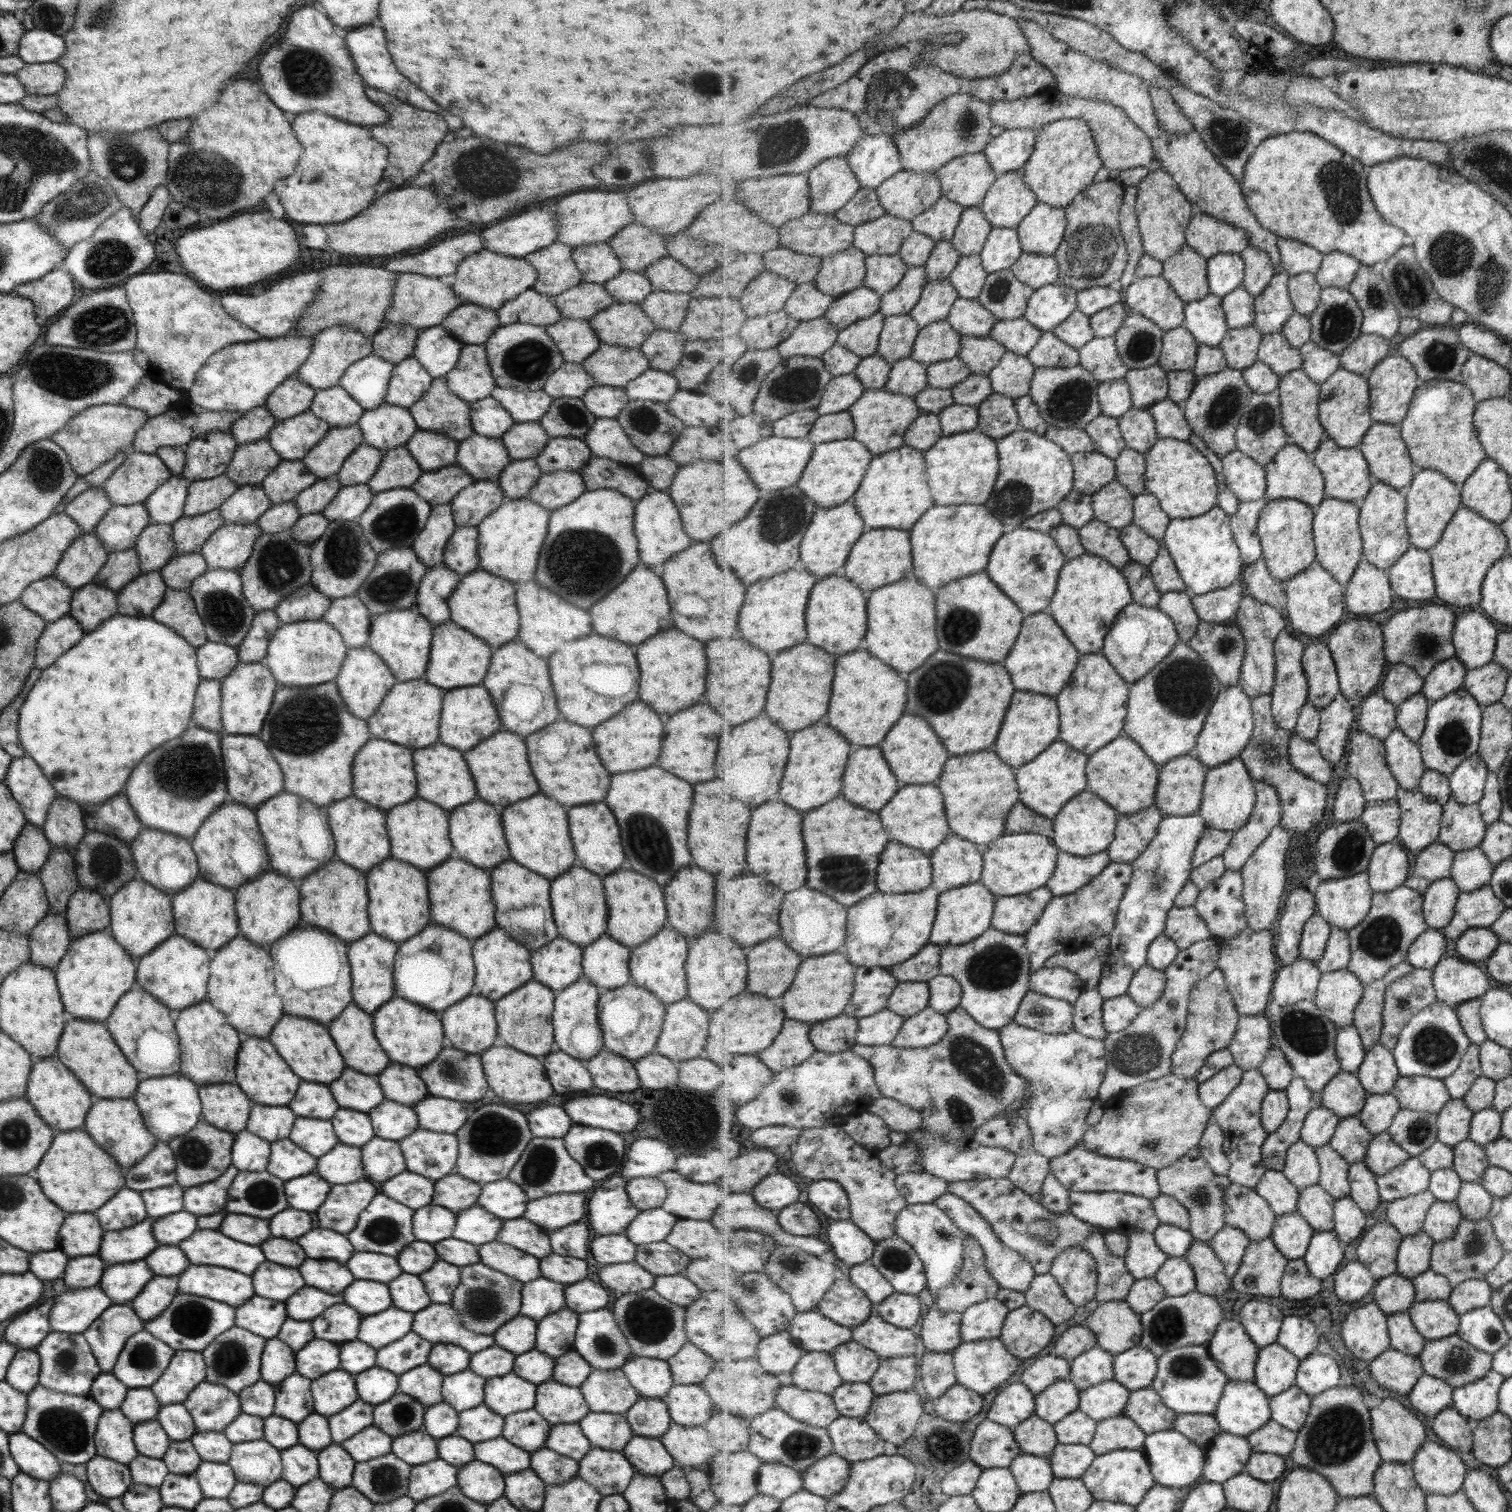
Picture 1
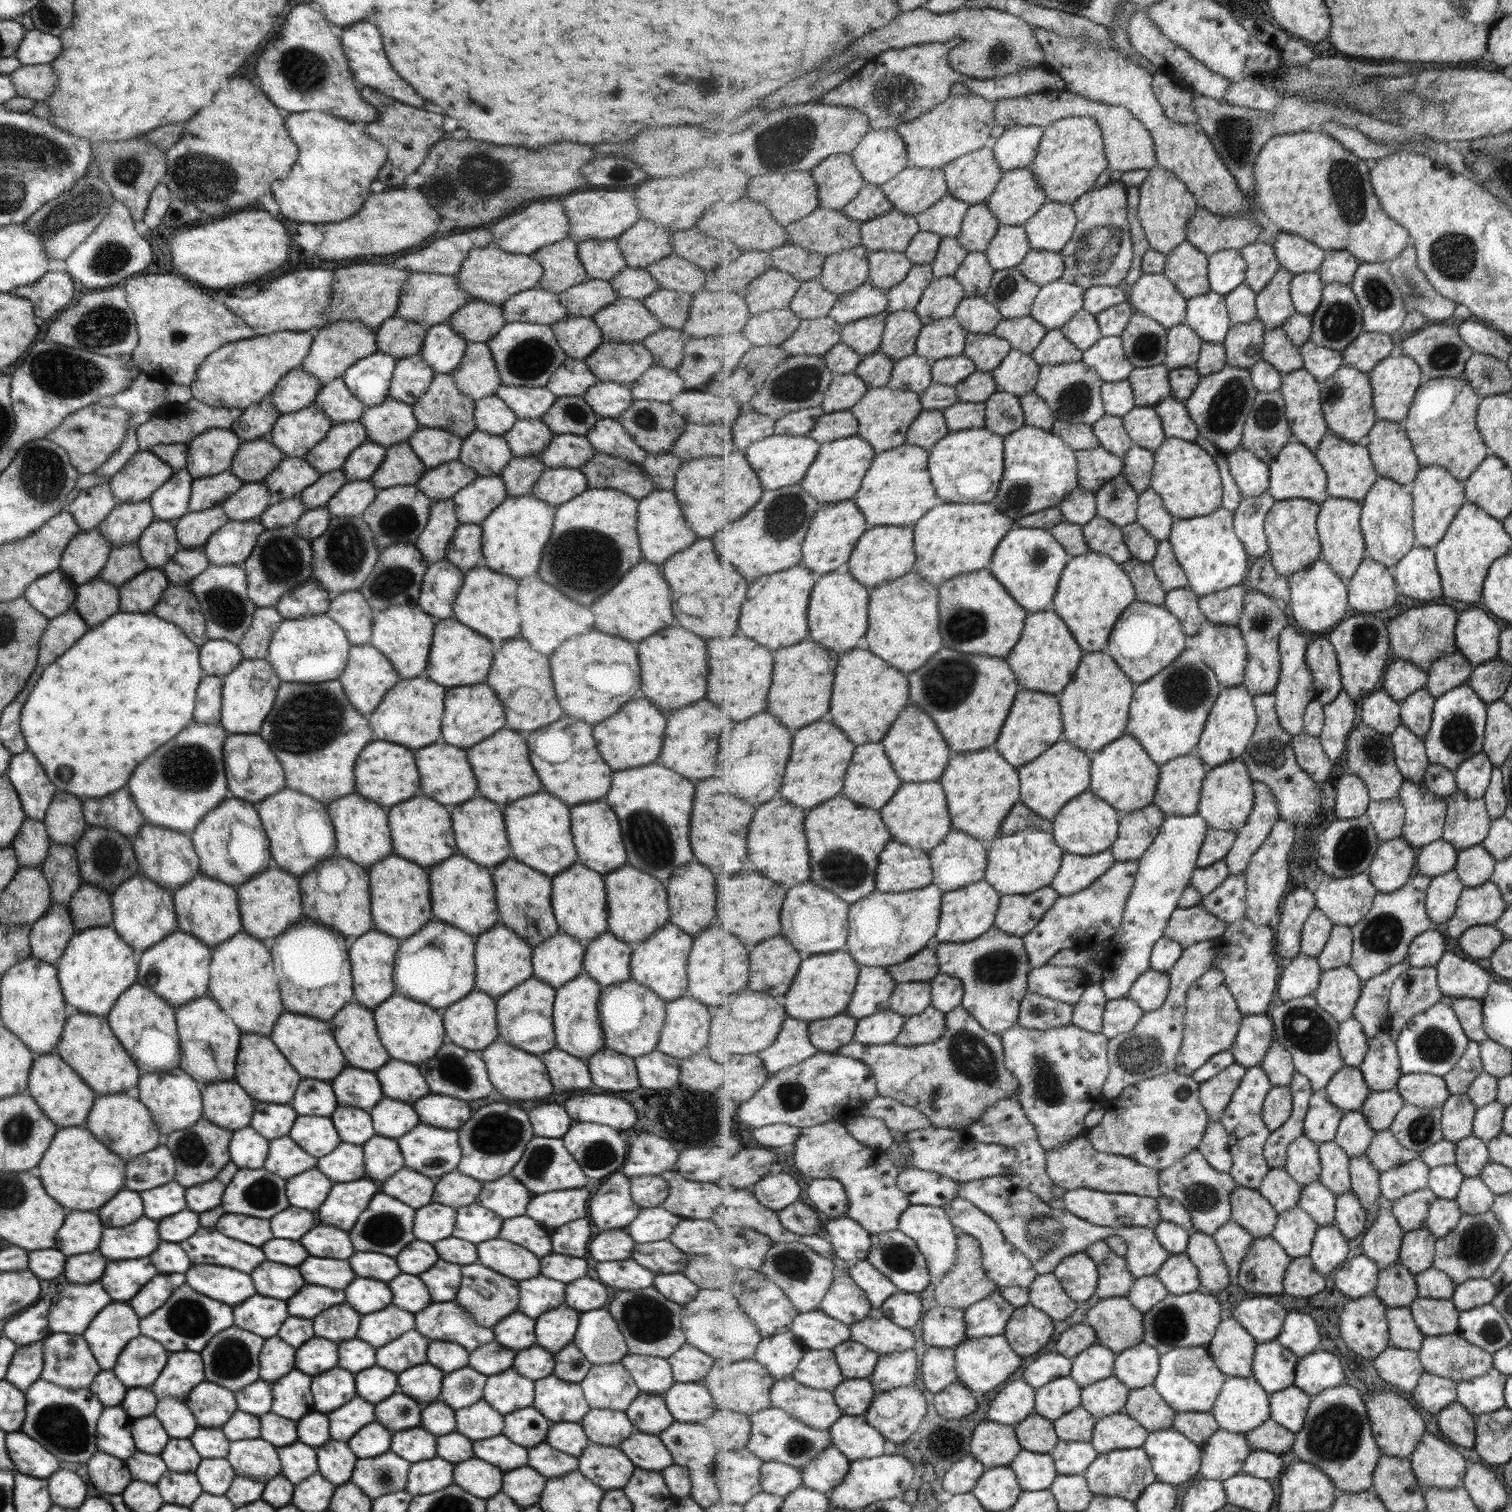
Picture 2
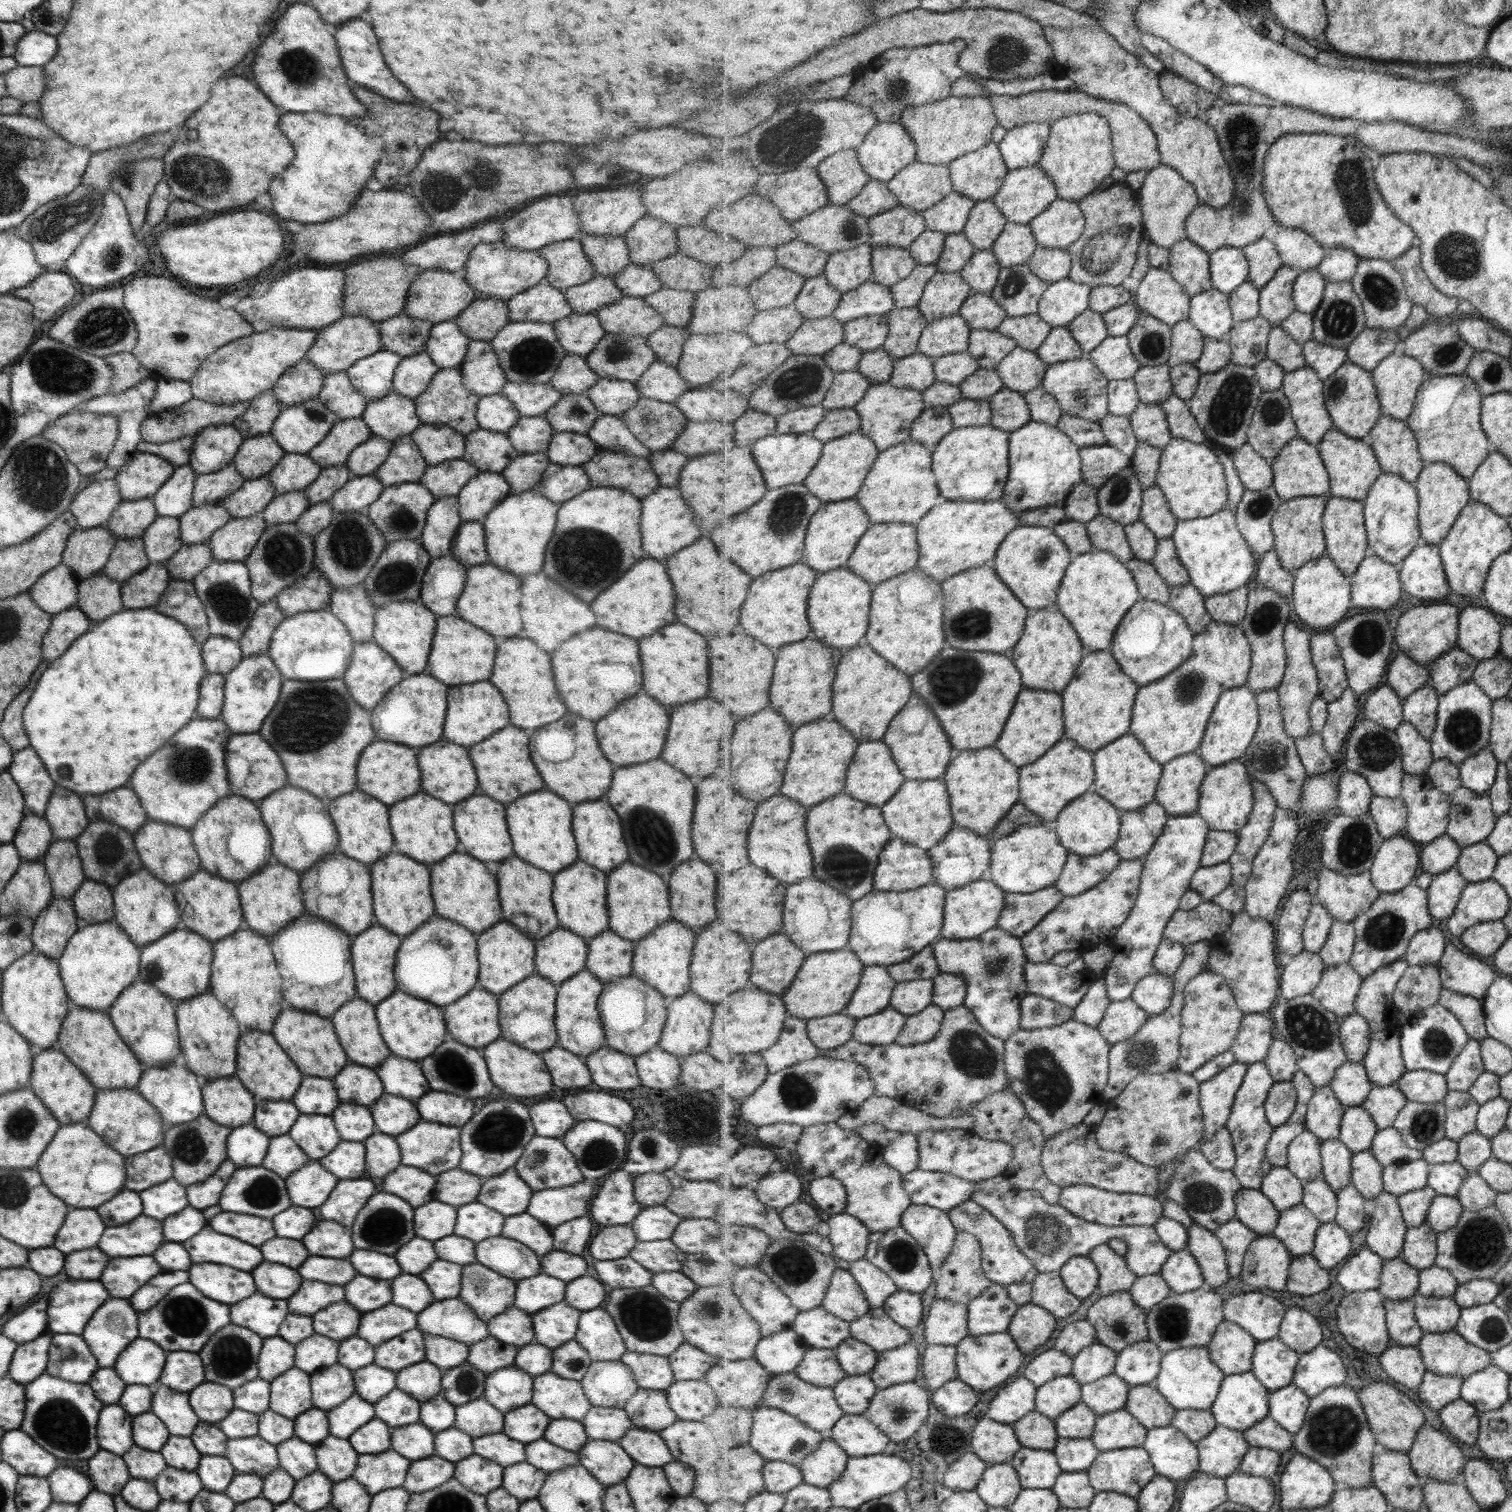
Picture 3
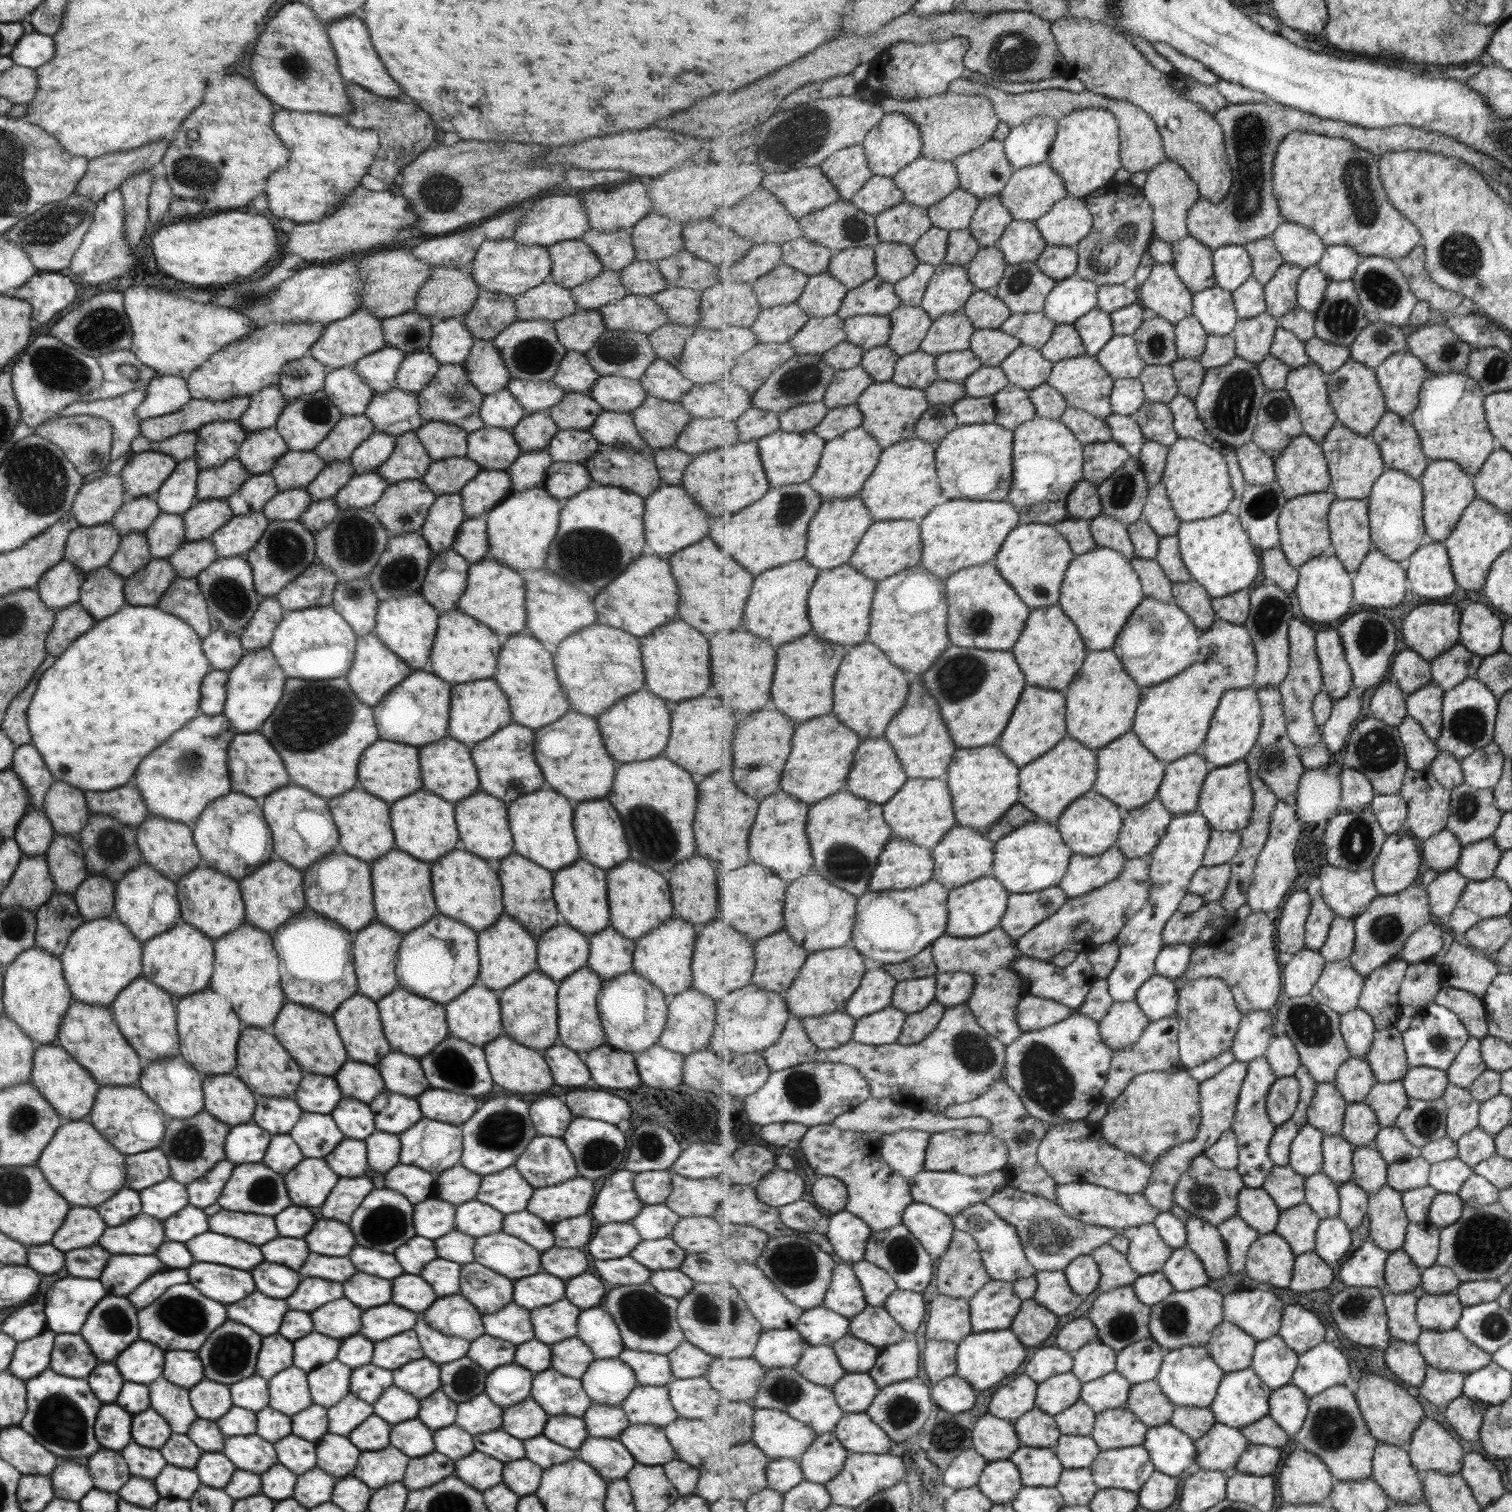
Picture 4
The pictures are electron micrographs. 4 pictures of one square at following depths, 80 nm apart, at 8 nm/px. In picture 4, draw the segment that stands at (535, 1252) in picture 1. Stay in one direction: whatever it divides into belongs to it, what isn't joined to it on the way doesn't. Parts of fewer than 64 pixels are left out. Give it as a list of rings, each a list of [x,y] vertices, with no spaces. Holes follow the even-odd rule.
[[[527,1211],[507,1214],[502,1220],[502,1231],[513,1237],[524,1240],[537,1252],[545,1252],[553,1246],[552,1227]]]

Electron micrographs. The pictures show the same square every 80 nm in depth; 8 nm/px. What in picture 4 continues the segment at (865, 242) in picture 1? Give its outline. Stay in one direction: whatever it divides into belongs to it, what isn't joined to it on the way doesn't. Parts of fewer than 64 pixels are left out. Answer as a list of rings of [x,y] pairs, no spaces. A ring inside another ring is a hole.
[[[904,201],[876,215],[876,225],[880,241],[913,246],[933,228],[933,221],[927,206]]]

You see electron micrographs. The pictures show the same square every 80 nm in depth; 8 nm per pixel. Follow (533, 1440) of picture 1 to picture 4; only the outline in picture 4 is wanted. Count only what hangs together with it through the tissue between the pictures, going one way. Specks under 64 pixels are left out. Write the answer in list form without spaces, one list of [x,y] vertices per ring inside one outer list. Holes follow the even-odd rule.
[[[528,1396],[523,1402],[503,1409],[501,1428],[509,1436],[523,1441],[542,1434],[548,1417],[548,1414]]]

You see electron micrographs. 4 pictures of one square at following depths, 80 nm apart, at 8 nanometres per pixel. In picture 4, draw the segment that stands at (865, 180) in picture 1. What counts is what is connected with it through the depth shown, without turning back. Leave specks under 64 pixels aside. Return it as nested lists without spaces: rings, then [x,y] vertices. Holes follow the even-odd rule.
[[[903,113],[886,114],[862,144],[873,175],[894,177],[923,155],[923,131]]]

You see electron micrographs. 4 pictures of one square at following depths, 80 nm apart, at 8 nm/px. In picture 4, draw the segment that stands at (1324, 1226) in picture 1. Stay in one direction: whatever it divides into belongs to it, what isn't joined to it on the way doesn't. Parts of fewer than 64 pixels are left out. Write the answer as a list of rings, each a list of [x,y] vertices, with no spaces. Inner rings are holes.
[[[1320,1172],[1306,1179],[1306,1203],[1323,1218],[1340,1216],[1339,1184]]]

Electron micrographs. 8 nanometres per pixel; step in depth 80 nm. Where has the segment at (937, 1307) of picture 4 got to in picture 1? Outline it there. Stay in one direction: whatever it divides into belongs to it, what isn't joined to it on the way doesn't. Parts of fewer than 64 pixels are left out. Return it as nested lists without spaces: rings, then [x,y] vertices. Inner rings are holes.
[[[932,1307],[924,1316],[920,1332],[927,1351],[953,1352],[963,1342],[961,1312],[947,1312]]]

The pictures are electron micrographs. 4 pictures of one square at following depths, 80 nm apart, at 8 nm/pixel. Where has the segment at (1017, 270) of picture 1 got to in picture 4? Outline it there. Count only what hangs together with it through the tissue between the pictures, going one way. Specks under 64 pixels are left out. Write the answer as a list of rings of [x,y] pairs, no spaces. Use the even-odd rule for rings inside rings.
[[[1049,245],[1039,255],[1036,263],[1047,276],[1062,281],[1075,276],[1079,261],[1079,254],[1074,247]]]

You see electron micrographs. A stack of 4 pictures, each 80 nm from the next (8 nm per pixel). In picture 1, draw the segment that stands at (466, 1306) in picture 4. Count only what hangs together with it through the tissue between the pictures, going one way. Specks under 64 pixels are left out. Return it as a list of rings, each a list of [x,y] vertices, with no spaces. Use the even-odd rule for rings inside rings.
[[[429,1303],[412,1313],[411,1331],[433,1344],[452,1344],[463,1348],[469,1355],[494,1346],[491,1334],[475,1334],[459,1322],[457,1313],[449,1304]]]

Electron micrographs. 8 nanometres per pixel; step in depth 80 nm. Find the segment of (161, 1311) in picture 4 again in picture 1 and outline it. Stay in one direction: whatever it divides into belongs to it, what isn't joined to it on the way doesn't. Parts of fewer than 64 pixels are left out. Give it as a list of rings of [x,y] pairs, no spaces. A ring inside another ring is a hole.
[[[177,1293],[159,1316],[149,1322],[143,1322],[143,1330],[174,1351],[201,1352],[211,1341],[219,1337],[219,1334],[232,1328],[234,1318],[235,1309],[232,1306],[213,1299]]]

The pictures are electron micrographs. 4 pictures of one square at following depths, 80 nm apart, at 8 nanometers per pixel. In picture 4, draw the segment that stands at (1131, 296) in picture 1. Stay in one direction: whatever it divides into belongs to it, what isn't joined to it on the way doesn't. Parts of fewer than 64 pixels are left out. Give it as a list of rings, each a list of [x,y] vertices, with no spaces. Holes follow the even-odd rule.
[[[1157,263],[1139,290],[1139,304],[1145,307],[1150,315],[1166,318],[1175,325],[1184,318],[1194,314],[1194,294],[1175,270],[1174,263]]]

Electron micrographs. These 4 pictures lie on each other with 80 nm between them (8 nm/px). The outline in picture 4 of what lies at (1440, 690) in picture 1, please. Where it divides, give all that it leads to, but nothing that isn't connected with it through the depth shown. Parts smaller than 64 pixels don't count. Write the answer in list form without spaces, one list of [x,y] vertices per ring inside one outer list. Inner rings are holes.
[[[1459,643],[1431,661],[1433,681],[1445,691],[1454,689],[1463,681],[1477,677],[1483,660]]]

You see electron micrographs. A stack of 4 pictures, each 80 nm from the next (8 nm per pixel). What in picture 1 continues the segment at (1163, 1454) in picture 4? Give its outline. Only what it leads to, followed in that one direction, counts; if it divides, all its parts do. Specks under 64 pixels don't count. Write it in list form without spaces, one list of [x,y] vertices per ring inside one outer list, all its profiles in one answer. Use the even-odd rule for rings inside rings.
[[[1174,1428],[1149,1433],[1144,1450],[1147,1458],[1150,1459],[1156,1484],[1169,1486],[1177,1491],[1180,1488],[1185,1488],[1185,1486],[1195,1484],[1199,1478],[1203,1477],[1204,1466],[1206,1465],[1205,1448]]]

